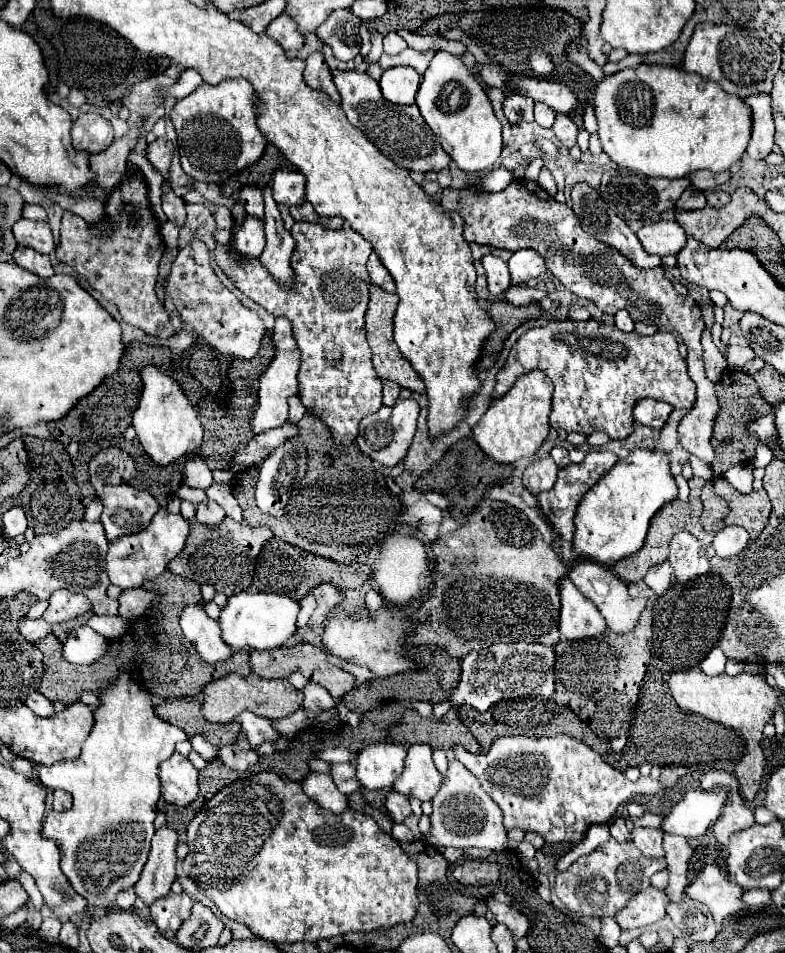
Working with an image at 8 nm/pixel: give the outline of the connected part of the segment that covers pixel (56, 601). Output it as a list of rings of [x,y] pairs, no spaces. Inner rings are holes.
[[[58,589],[52,593],[52,597],[48,599],[50,605],[46,609],[46,613],[42,615],[50,625],[54,623],[62,623],[62,621],[70,621],[80,617],[82,613],[90,611],[90,601],[80,595],[80,593],[72,593],[68,589]]]

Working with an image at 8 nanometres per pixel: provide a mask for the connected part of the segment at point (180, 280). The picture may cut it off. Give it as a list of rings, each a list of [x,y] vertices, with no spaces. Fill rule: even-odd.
[[[192,239],[184,249],[178,251],[178,257],[172,263],[172,273],[168,277],[166,291],[172,297],[181,319],[193,321],[195,335],[206,339],[220,353],[228,353],[228,355],[242,357],[242,359],[254,359],[260,355],[262,339],[266,335],[264,321],[258,317],[256,311],[246,309],[234,297],[234,293],[230,293],[218,281],[218,277],[214,275],[214,271],[210,267],[208,249],[200,239]]]

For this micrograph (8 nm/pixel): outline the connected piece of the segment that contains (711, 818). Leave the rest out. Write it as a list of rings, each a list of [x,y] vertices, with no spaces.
[[[689,790],[684,799],[674,805],[674,809],[664,817],[662,831],[680,835],[686,839],[696,839],[706,833],[706,829],[720,817],[720,809],[727,799],[727,792],[719,793]]]

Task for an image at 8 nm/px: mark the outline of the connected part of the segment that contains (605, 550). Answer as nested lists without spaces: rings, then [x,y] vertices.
[[[634,449],[628,453],[626,459],[618,461],[582,499],[578,513],[576,513],[576,533],[574,533],[574,551],[582,557],[590,557],[598,563],[612,565],[618,559],[624,559],[632,553],[636,553],[644,545],[644,537],[648,533],[648,523],[654,517],[654,513],[664,507],[666,503],[674,501],[678,495],[676,481],[670,473],[670,459],[666,451],[660,449]]]

